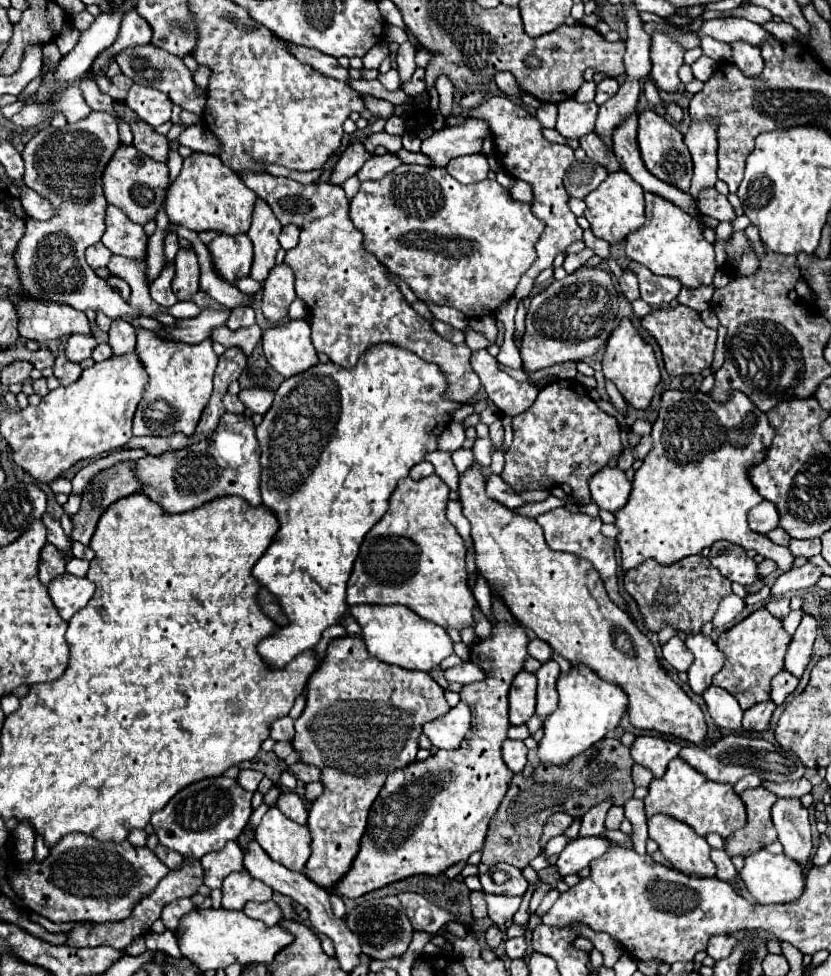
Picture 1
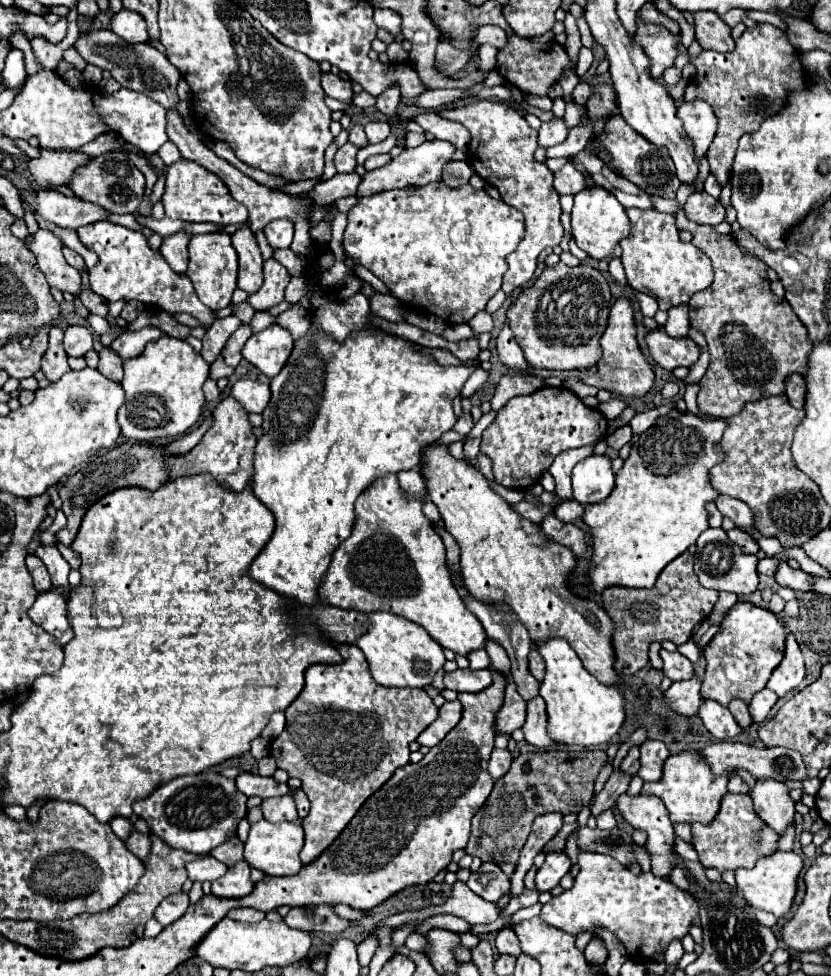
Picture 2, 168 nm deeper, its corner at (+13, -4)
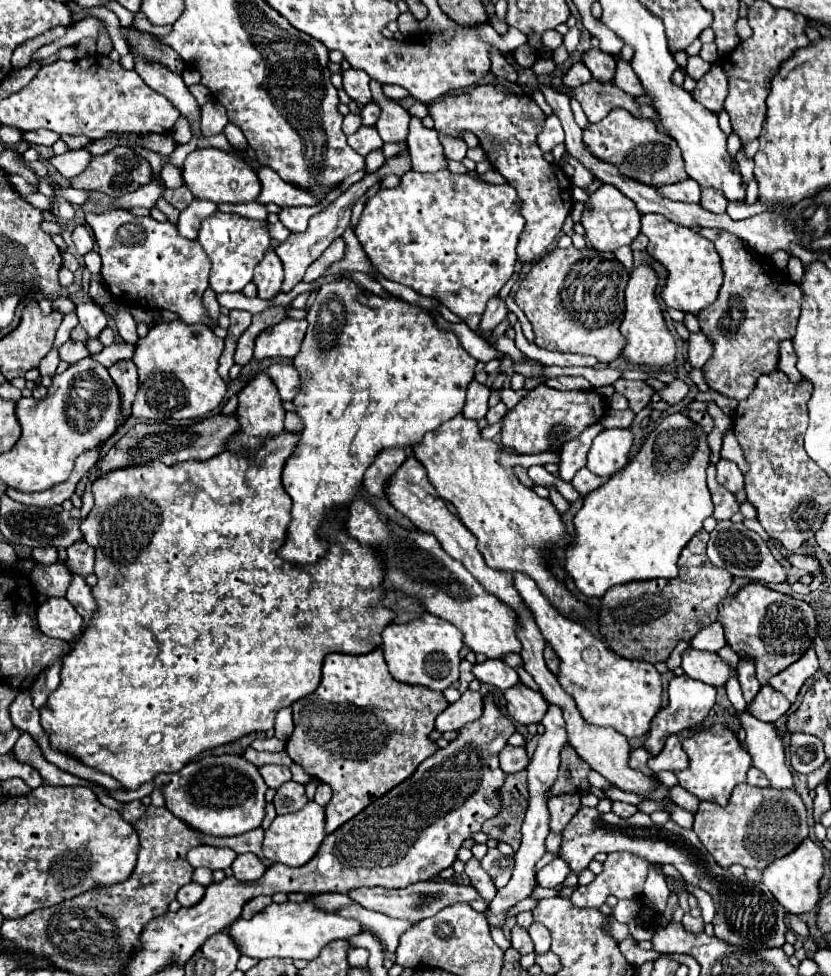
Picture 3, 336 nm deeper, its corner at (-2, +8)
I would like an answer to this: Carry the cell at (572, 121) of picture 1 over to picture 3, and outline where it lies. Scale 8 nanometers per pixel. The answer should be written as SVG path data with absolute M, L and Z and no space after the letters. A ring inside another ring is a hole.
M555 115L547 117L547 119L545 119L545 125L543 125L543 131L539 133L539 139L537 139L539 149L541 149L543 153L549 153L555 145L563 143L563 139L565 139L565 137L563 137L563 127L561 127L559 119L557 119Z

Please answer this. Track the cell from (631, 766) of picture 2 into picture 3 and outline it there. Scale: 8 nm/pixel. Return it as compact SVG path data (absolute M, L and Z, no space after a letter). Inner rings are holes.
M687 675L671 679L667 691L669 691L669 703L651 721L651 731L647 733L647 739L645 739L645 749L651 755L657 755L663 749L663 745L665 745L665 741L667 741L669 735L677 735L683 729L689 729L693 725L703 723L703 719L707 717L709 709L715 705L715 693L717 693L715 687L705 685L701 681L695 681L695 679L687 677Z

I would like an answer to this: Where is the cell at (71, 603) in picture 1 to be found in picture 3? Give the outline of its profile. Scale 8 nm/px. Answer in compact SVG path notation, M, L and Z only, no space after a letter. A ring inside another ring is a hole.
M51 597L47 603L37 607L37 621L39 629L47 637L55 639L77 639L81 635L81 623L83 619L73 609L73 605L67 599Z

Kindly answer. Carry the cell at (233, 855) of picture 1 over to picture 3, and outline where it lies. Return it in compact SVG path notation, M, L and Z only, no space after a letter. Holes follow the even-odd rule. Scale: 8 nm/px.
M199 845L193 847L187 853L187 861L197 869L197 867L209 867L209 869L227 869L231 867L233 859L237 857L235 851L231 849L219 849L219 847L209 847L209 845Z

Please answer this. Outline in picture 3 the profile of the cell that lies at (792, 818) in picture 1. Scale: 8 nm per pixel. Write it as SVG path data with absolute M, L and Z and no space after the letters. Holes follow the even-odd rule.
M749 713L739 715L739 723L747 731L745 745L749 747L749 755L753 765L767 775L771 781L771 787L777 789L789 789L793 787L793 775L789 767L785 765L785 751L783 741L777 735L775 727L771 723L763 723L755 719Z

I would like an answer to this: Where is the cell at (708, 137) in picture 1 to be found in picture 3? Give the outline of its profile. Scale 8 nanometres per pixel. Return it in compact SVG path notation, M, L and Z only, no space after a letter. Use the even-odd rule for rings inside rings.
M719 61L713 63L709 73L705 73L697 81L697 87L693 89L693 97L713 113L719 113L723 109L727 97L727 77L723 75L723 67Z

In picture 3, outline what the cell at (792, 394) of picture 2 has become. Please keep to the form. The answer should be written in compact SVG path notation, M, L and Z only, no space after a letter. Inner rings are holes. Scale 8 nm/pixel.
M783 341L779 343L779 363L777 367L791 379L791 381L801 381L801 375L799 375L799 369L797 369L797 355L795 355L795 349L793 349L793 343L791 341Z

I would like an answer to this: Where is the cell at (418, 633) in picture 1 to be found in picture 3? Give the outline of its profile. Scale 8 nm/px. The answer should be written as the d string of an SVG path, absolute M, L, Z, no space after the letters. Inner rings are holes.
M431 613L399 625L391 623L383 629L383 653L389 665L389 673L407 685L421 685L435 691L445 691L451 683L459 679L459 649L463 647L463 635L445 619Z

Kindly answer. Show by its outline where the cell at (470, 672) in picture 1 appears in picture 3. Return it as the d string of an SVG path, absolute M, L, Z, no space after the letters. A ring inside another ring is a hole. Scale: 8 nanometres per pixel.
M487 659L485 663L475 663L473 667L473 673L475 677L481 681L481 683L487 683L487 685L493 685L501 691L509 689L509 687L515 687L519 683L519 675L515 669L511 669L505 661L501 659Z

